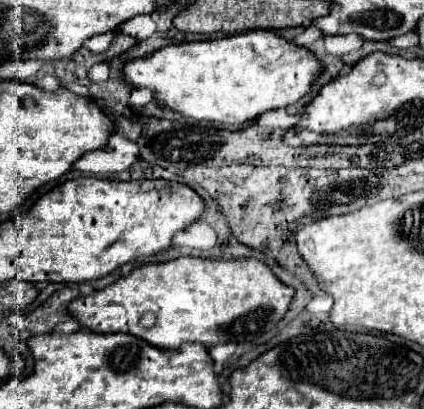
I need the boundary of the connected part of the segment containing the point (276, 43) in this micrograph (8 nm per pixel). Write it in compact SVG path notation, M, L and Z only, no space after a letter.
M258 30L236 34L218 40L170 44L148 58L136 58L124 66L124 80L132 82L136 88L150 88L156 92L160 104L170 106L182 116L194 120L210 120L220 124L246 124L256 120L260 114L276 108L286 108L306 96L318 76L324 72L324 64L304 46L282 38L274 30Z

